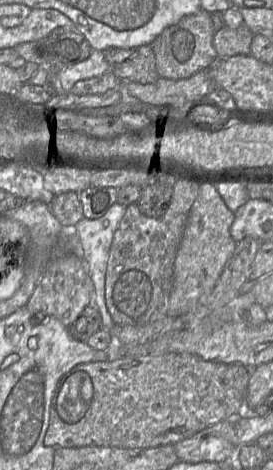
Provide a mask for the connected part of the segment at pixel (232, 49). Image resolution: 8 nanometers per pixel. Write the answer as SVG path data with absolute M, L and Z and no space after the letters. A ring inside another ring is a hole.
M245 25L236 29L224 26L213 36L213 47L219 58L250 54L252 31Z

